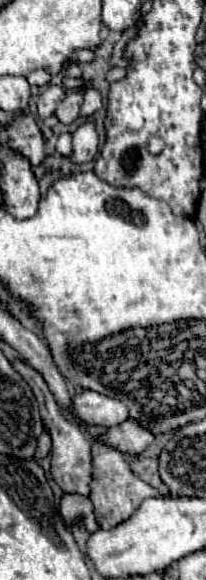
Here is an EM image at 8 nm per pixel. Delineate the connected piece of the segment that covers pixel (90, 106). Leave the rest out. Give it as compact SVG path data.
M86 88L86 92L84 92L84 104L82 104L82 108L80 108L80 118L90 116L90 114L96 112L98 108L102 108L102 98L100 98L100 94L98 94L94 88Z

